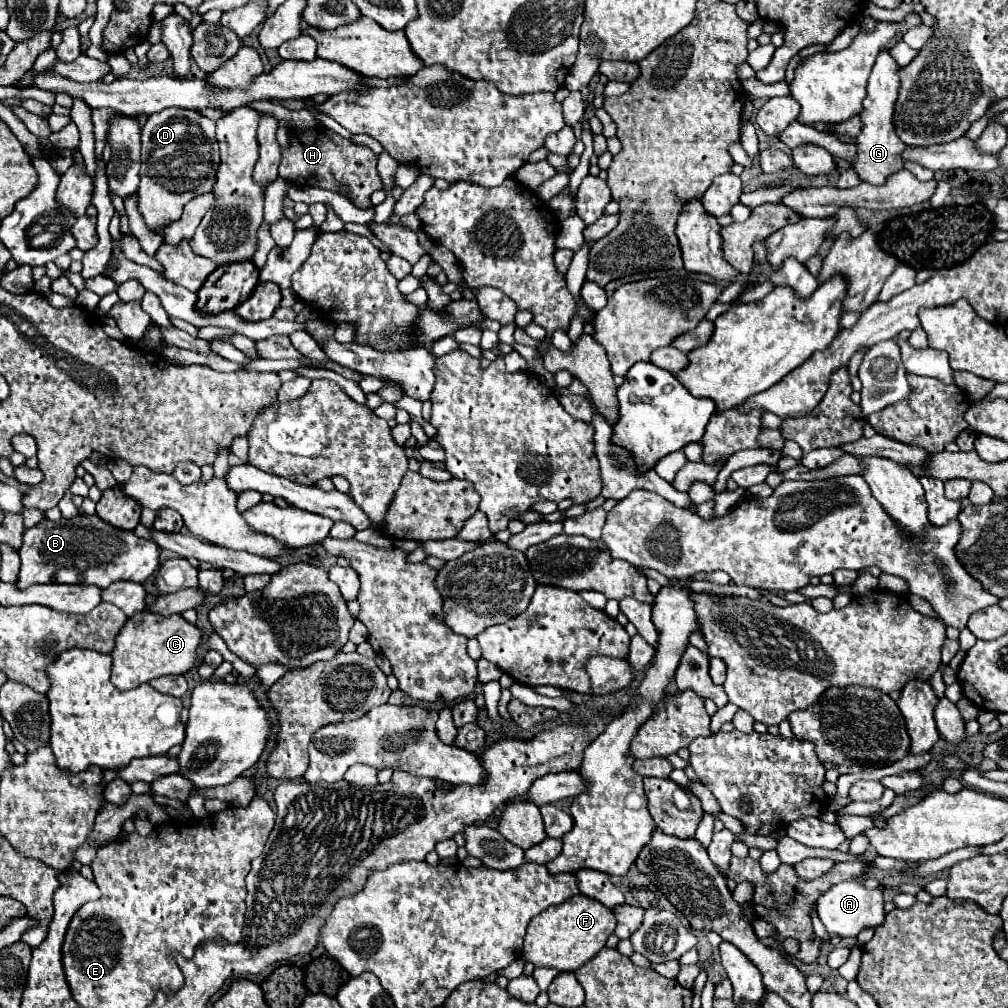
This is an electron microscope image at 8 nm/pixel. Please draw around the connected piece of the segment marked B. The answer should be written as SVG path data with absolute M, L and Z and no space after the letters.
M78 516L74 520L42 520L24 532L24 544L20 548L22 568L18 576L18 588L32 584L94 584L106 588L118 580L130 580L144 584L160 564L160 548L156 542L138 538L134 532L126 532L106 524L102 518Z

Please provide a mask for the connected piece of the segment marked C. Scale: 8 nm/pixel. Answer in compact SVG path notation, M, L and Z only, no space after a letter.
M146 610L136 612L126 620L116 636L116 646L112 650L112 684L118 690L132 690L164 674L184 674L196 662L196 648L200 638L202 632L188 624L180 614L154 616Z

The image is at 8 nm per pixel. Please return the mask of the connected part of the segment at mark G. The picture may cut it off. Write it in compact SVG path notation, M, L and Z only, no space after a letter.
M882 50L874 62L874 68L868 80L868 96L862 102L864 126L856 140L858 160L854 164L854 170L858 172L858 176L862 176L864 182L870 182L870 184L884 184L886 176L904 168L904 162L900 160L900 152L904 144L902 140L898 140L898 134L894 128L894 104L898 98L898 88L900 88L900 66L896 64L896 60L890 56L888 50Z

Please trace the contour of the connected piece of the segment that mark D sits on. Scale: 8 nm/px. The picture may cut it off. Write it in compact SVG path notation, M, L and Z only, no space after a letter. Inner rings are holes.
M166 108L154 116L148 116L142 128L144 172L138 188L138 206L150 230L156 230L166 222L178 220L182 216L182 208L186 202L214 188L214 180L220 164L220 152L218 152L218 142L214 138L216 136L214 130L216 130L214 120L198 114L196 110ZM196 156L200 156L200 160L192 162Z

